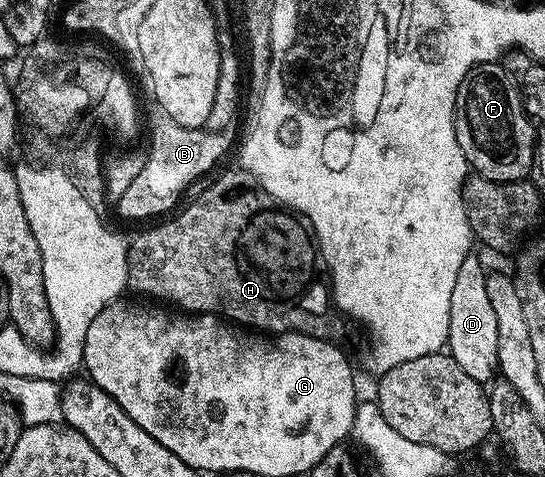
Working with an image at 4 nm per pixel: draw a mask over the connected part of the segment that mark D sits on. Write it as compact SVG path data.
M475 253L464 257L462 266L455 275L454 290L451 291L446 341L450 356L471 379L484 385L492 382L498 365L498 328L495 311L488 301L487 277L487 269L484 269Z

